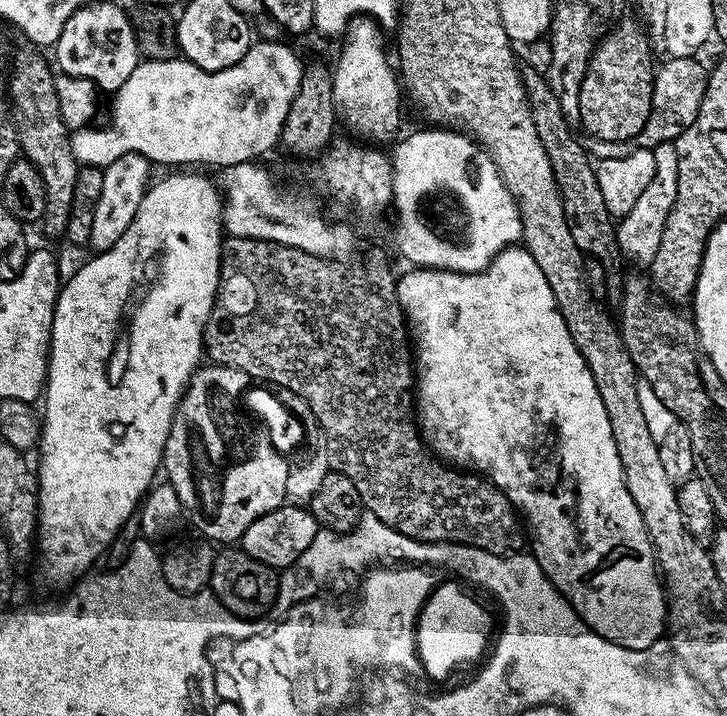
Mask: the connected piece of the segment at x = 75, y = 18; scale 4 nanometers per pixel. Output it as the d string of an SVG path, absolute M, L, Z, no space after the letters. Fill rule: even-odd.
M85 3L84 7L79 8L66 22L62 34L56 39L54 51L56 51L56 60L60 63L59 71L63 75L89 80L101 93L115 93L126 82L126 78L130 77L138 63L136 39L129 13L123 12L116 4Z

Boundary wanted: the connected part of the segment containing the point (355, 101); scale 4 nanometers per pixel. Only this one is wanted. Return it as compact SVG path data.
M371 18L353 19L352 23L348 25L348 31L343 33L342 41L344 40L344 49L342 49L340 52L340 61L338 61L337 64L334 64L334 71L332 74L334 102L336 103L336 115L338 117L339 123L343 125L343 127L345 124L345 126L348 127L354 135L361 136L361 138L364 139L361 141L371 142L376 146L384 146L384 143L386 143L387 140L392 142L397 139L398 134L396 134L396 131L398 131L400 128L400 92L402 96L402 84L398 79L397 69L394 67L393 61L392 64L390 61L388 61L388 52L386 49L384 49L384 36L380 32L383 32L381 25L377 24L376 21Z

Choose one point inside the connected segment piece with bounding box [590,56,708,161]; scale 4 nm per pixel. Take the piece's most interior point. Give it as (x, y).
(678, 87)

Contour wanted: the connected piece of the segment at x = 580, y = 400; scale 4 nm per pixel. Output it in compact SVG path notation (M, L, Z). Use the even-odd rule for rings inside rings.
M513 246L502 249L480 272L447 272L445 268L419 266L408 271L412 272L406 273L404 277L401 275L396 281L396 297L400 309L404 311L404 319L410 325L410 336L414 341L414 412L425 445L441 461L471 470L487 478L503 492L517 513L522 514L530 529L531 543L532 540L536 543L534 555L545 576L587 627L618 646L647 648L649 644L657 643L666 632L666 593L658 575L652 543L644 528L642 514L638 506L634 506L630 490L626 490L622 462L618 458L614 434L610 430L610 418L606 414L606 406L602 406L598 386L594 386L594 374L590 374L578 346L574 346L574 338L570 338L570 330L566 330L566 322L554 302L554 290L550 290L546 274L538 270L538 262L534 262L527 248Z

